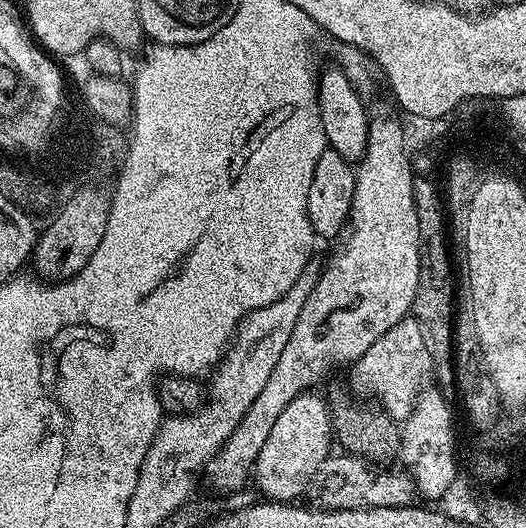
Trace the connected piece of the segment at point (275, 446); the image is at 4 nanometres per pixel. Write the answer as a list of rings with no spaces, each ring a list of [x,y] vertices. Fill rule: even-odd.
[[[318,393],[297,395],[284,413],[276,417],[276,425],[272,425],[268,433],[268,441],[264,441],[264,449],[260,449],[258,459],[254,463],[252,483],[263,491],[267,500],[276,503],[298,501],[302,494],[313,484],[322,466],[331,458],[332,447],[332,411]]]

